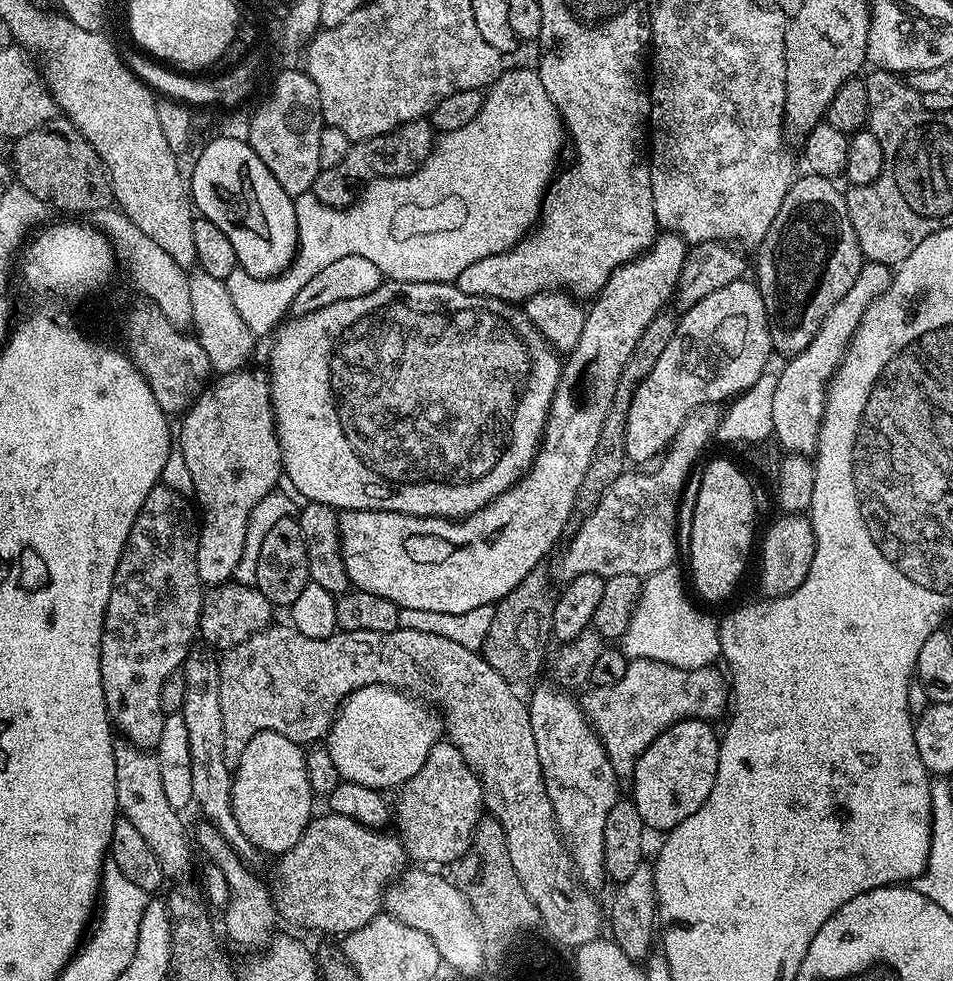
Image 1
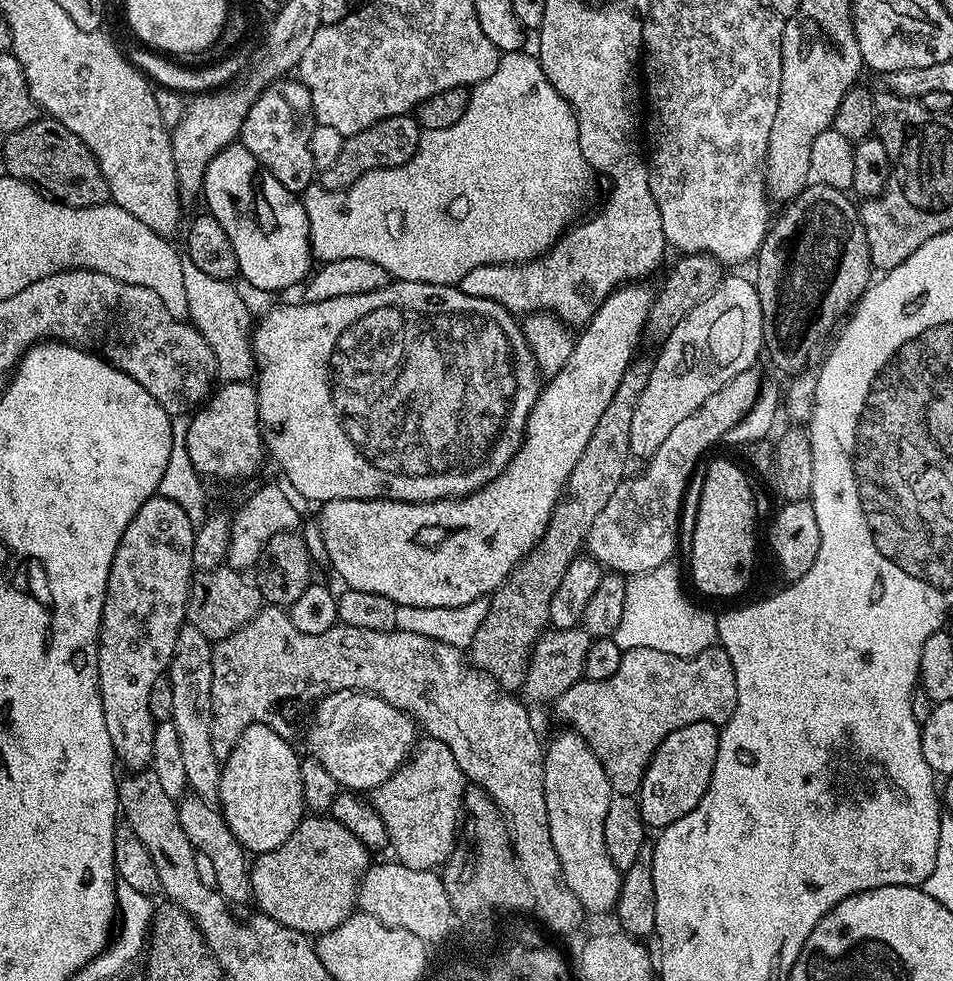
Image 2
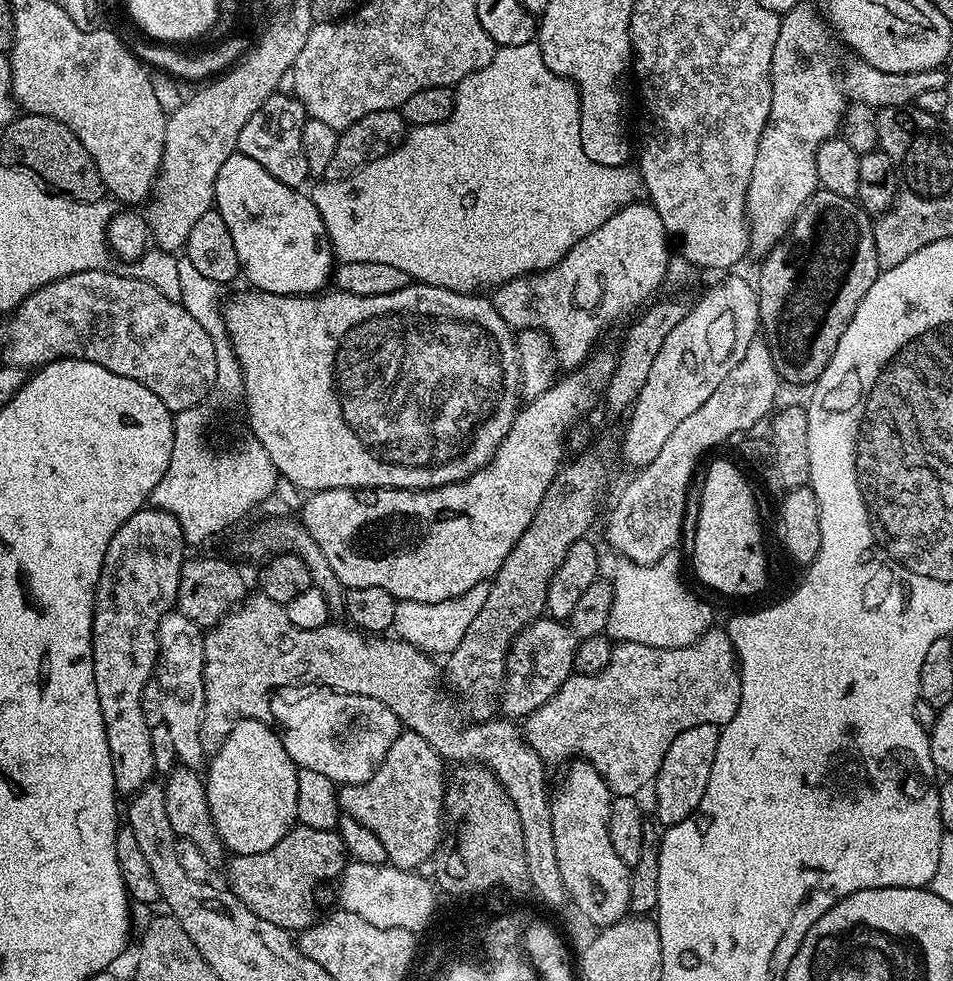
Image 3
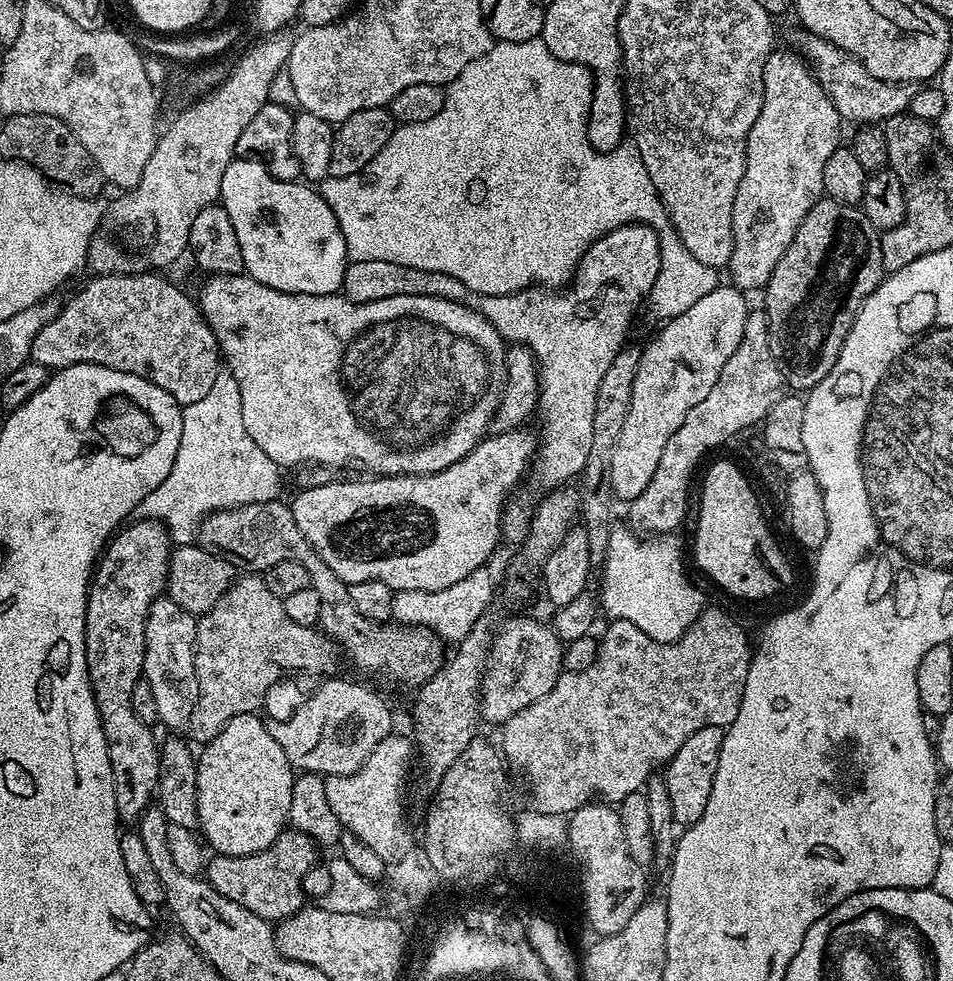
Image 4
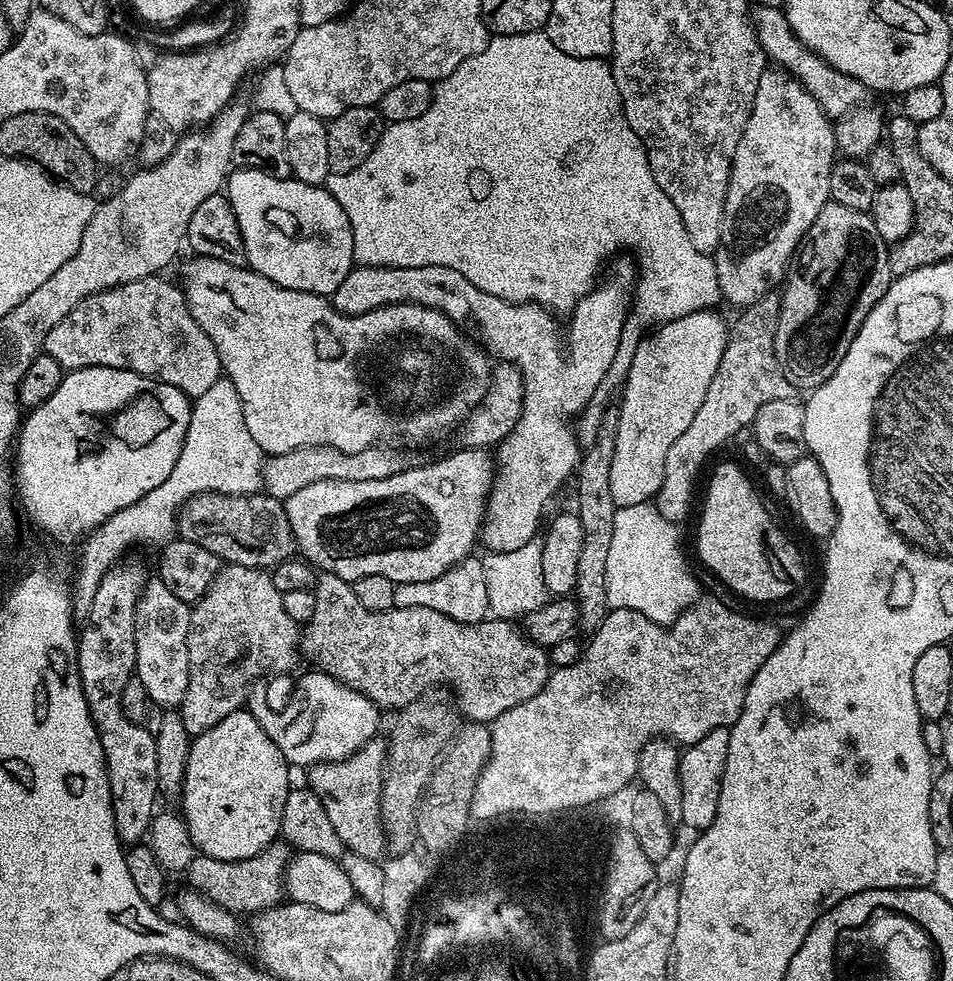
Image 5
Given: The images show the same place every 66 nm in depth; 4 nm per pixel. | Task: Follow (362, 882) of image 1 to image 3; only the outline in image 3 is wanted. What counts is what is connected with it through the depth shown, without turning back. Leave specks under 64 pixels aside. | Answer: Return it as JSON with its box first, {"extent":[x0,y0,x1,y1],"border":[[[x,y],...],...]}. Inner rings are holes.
{"extent":[226,823,346,934],"border":[[[297,823],[282,842],[270,846],[270,850],[253,856],[233,855],[231,859],[227,861],[226,881],[230,891],[250,906],[258,918],[266,918],[266,922],[274,922],[274,926],[299,934],[316,923],[316,887],[327,880],[335,881],[344,871],[346,849],[339,831],[316,830],[314,826]]]}

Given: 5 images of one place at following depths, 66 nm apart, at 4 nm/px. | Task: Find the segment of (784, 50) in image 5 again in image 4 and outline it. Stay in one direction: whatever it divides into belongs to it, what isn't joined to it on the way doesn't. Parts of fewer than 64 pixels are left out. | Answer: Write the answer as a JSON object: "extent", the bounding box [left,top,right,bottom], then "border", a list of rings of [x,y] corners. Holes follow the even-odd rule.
{"extent":[791,31,920,126],"border":[[[799,31],[793,34],[791,47],[807,60],[809,68],[816,73],[816,81],[822,86],[822,90],[826,90],[830,102],[834,102],[834,110],[838,110],[841,121],[853,120],[853,125],[868,126],[908,111],[910,98],[918,94],[920,84],[895,84],[874,78],[874,74],[870,74],[870,70],[866,70],[866,66],[862,66],[848,52],[843,52],[838,46],[815,36],[813,32]]]}

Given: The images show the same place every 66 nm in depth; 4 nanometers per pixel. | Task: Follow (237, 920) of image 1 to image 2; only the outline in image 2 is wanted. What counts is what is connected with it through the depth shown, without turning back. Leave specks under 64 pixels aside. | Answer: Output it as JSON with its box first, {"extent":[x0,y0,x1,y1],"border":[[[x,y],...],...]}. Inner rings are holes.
{"extent":[177,794,253,905],"border":[[[188,794],[177,803],[178,822],[182,822],[182,830],[186,838],[190,838],[192,847],[197,852],[206,854],[214,865],[216,888],[227,898],[229,905],[244,904],[253,899],[252,873],[250,871],[250,860],[246,855],[246,849],[234,838],[230,826],[226,826],[224,814],[215,803],[204,800],[195,794]]]}

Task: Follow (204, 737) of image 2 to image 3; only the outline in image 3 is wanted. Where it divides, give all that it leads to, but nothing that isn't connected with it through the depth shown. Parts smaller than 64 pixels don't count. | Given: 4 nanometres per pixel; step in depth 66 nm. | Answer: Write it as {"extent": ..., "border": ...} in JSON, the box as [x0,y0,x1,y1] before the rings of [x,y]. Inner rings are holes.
{"extent":[154,610,206,769],"border":[[[178,610],[167,612],[158,626],[158,650],[154,679],[164,691],[162,700],[162,718],[170,738],[174,741],[177,761],[185,768],[203,769],[206,764],[206,753],[202,750],[202,714],[204,713],[204,632],[200,625],[190,622]]]}

